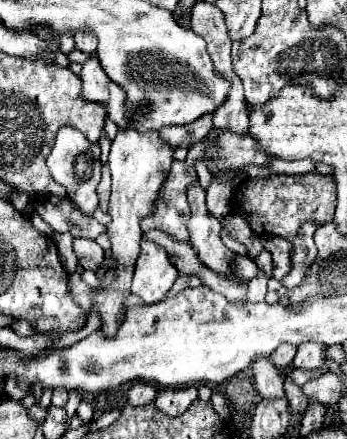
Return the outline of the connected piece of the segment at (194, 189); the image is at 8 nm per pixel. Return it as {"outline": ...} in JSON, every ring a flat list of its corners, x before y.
{"outline":[[193,183,187,189,187,199,191,205,191,219,187,223,191,245,195,247,199,259,213,271,221,275,231,275,229,263,233,259,233,251,229,251,221,237,221,223,217,217,213,217,205,207,205,189,201,189,199,183]]}

